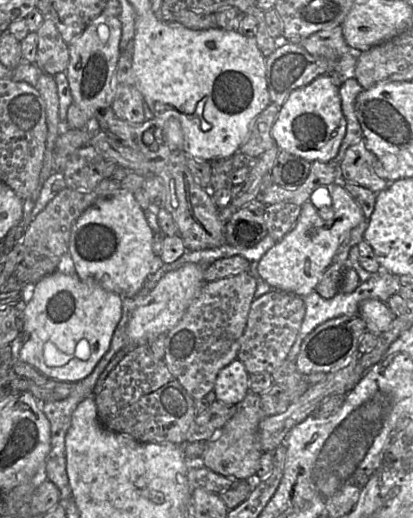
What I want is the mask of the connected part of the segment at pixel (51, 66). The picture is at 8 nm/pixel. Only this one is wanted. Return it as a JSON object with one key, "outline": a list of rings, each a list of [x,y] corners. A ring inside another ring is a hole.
{"outline":[[[45,18],[36,31],[37,54],[34,64],[52,76],[65,72],[69,64],[68,44],[62,39],[52,18]]]}

